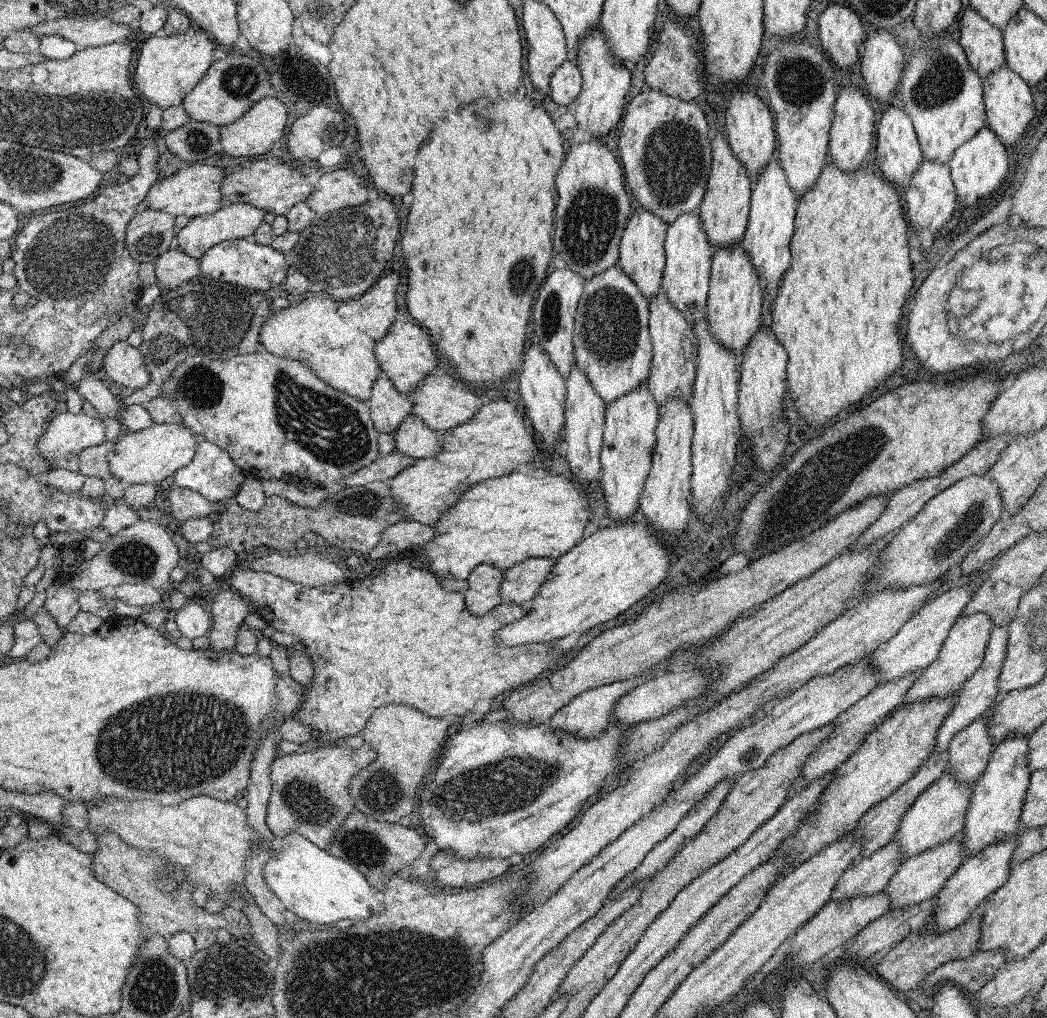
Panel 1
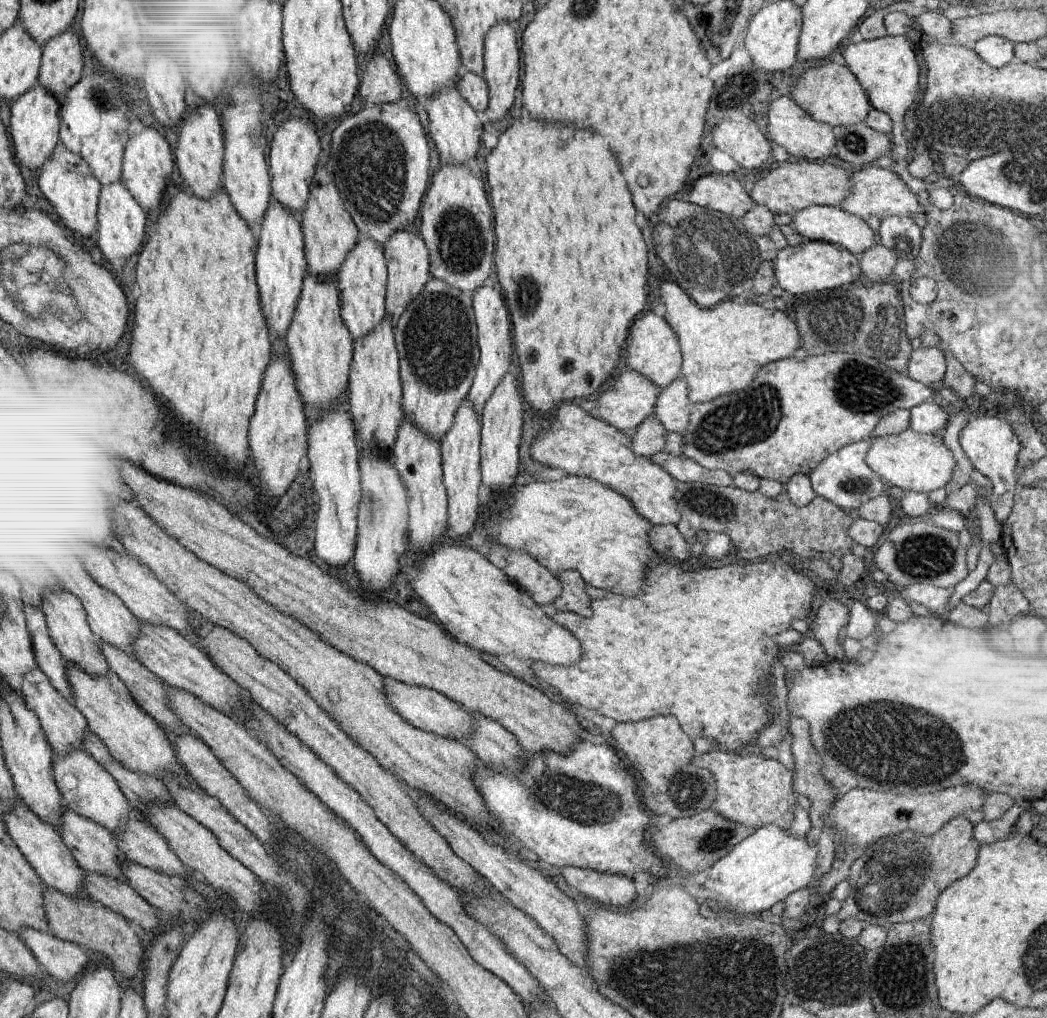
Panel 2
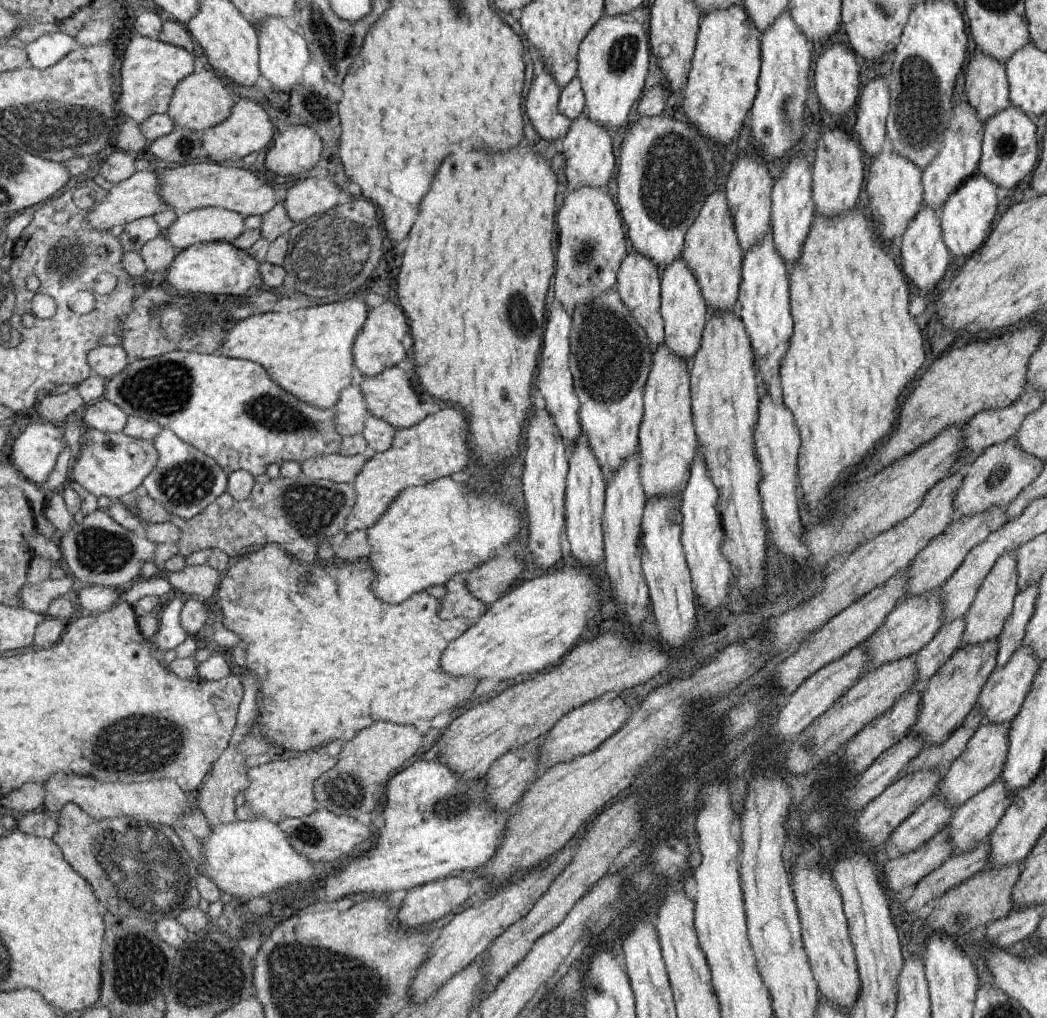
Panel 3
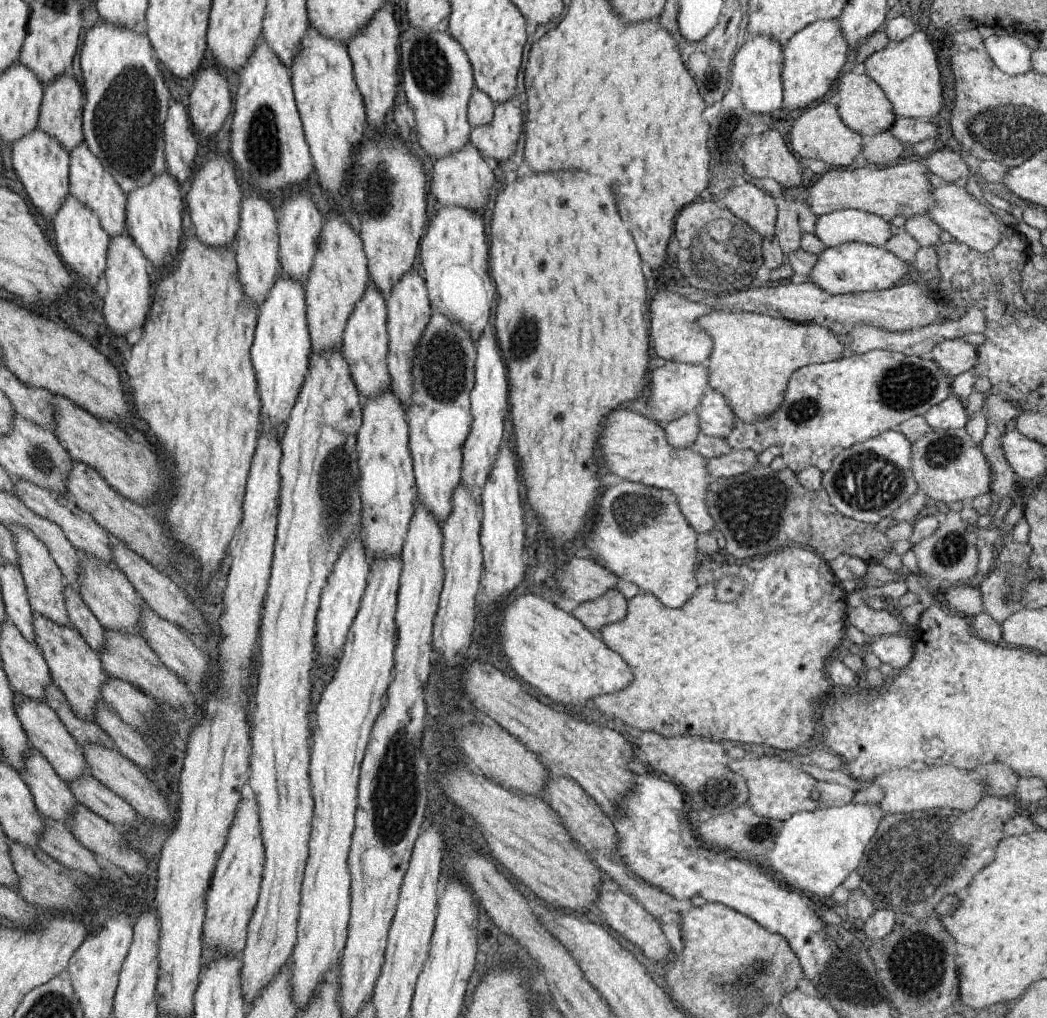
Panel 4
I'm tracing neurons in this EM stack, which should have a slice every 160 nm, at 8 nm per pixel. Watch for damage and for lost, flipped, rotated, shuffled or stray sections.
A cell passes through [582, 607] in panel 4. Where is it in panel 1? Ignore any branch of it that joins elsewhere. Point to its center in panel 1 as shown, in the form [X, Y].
[483, 591]

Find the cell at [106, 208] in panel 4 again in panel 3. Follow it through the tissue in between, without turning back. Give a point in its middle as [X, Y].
[959, 154]

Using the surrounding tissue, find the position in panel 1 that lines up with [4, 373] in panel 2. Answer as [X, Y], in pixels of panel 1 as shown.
[1042, 373]

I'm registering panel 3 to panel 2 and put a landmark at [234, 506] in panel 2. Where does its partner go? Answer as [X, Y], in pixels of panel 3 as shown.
[812, 506]

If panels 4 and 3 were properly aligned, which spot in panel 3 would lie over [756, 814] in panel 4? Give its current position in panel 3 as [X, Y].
[290, 814]

